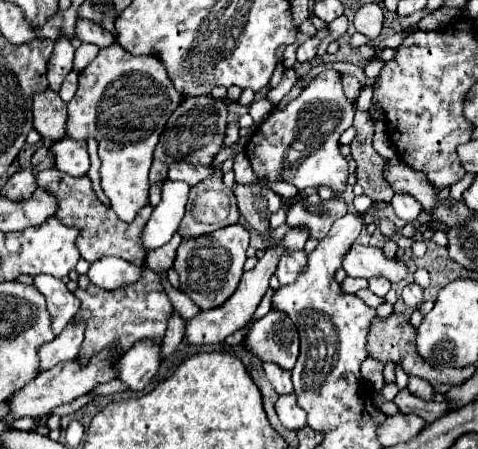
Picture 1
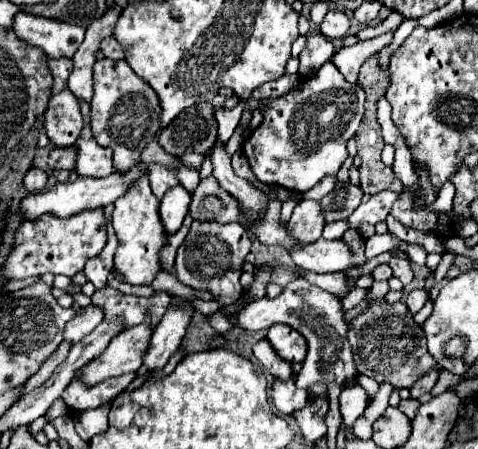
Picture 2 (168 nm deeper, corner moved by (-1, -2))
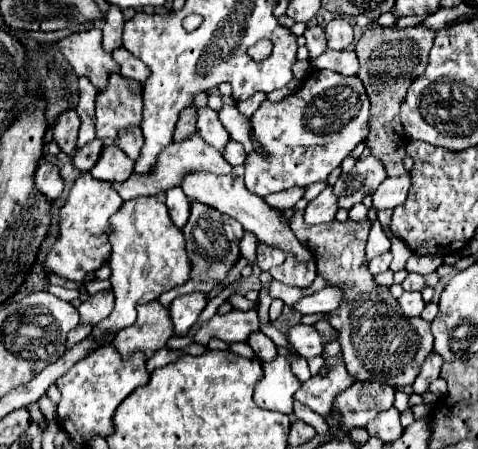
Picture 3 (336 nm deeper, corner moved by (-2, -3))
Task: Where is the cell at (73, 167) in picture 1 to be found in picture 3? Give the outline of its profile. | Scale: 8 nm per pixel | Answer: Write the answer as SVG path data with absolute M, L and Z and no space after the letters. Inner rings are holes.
M108 145L104 147L100 161L90 169L90 173L102 181L124 183L132 175L132 169L134 161L130 161L128 155L124 155L124 151L120 151L116 145Z

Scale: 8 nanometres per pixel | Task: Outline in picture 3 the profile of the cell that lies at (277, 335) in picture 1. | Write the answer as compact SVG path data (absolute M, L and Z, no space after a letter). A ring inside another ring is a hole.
M294 325L288 333L288 341L298 351L298 355L304 359L322 355L324 345L326 345L324 337L316 331L314 325Z

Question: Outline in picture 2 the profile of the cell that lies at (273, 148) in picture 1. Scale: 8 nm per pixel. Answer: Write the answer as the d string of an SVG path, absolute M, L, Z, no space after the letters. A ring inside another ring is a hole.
M325 62L311 78L299 88L273 100L261 100L269 104L263 110L263 122L243 142L243 152L265 184L283 186L291 192L307 192L325 176L335 176L347 158L347 140L355 136L363 118L365 94L361 86L351 86L339 74L333 62Z

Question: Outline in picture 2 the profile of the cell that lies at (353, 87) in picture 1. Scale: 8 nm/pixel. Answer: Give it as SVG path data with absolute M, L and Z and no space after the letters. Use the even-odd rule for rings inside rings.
M385 32L373 40L363 40L357 42L355 46L349 48L341 48L335 52L335 56L331 58L331 62L339 68L339 72L345 76L345 80L349 84L357 84L357 76L359 76L359 68L363 66L363 62L377 54L383 46L387 46L393 40L393 32Z

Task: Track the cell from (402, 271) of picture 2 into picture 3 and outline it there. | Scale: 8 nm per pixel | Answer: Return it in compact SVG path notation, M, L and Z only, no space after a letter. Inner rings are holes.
M410 273L410 275L406 277L406 281L402 283L402 287L404 287L404 291L422 291L422 289L426 287L426 283L424 283L424 277L422 277L422 275Z

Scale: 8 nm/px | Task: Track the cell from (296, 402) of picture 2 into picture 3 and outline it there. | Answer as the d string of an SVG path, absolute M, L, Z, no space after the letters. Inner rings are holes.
M276 355L272 361L262 361L262 369L264 375L254 389L256 405L280 413L292 413L294 393L300 389L300 381L292 373L290 361Z

